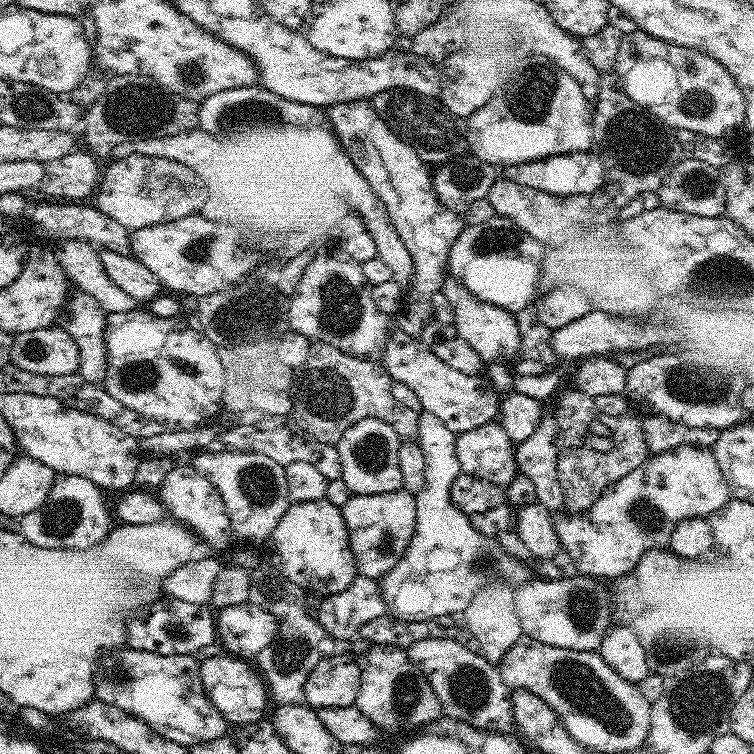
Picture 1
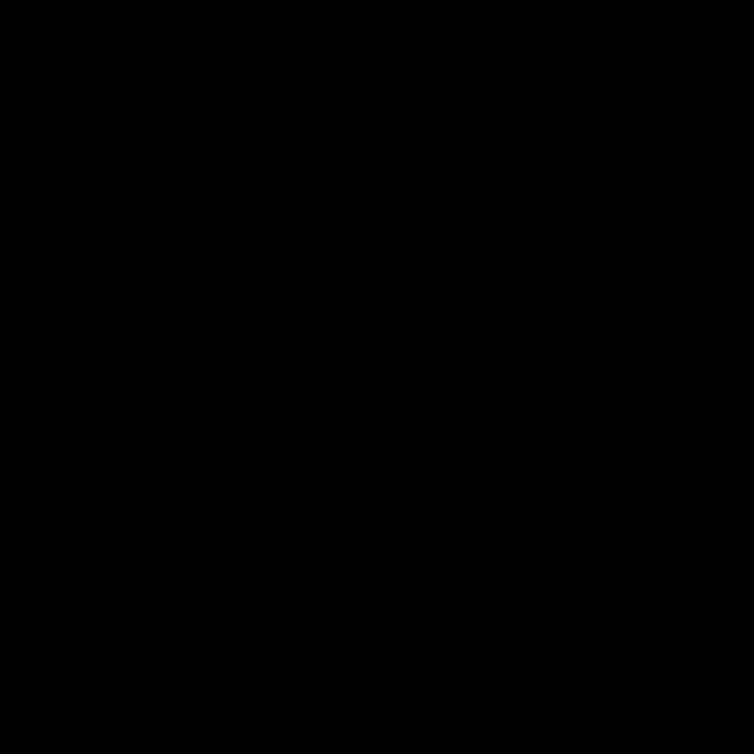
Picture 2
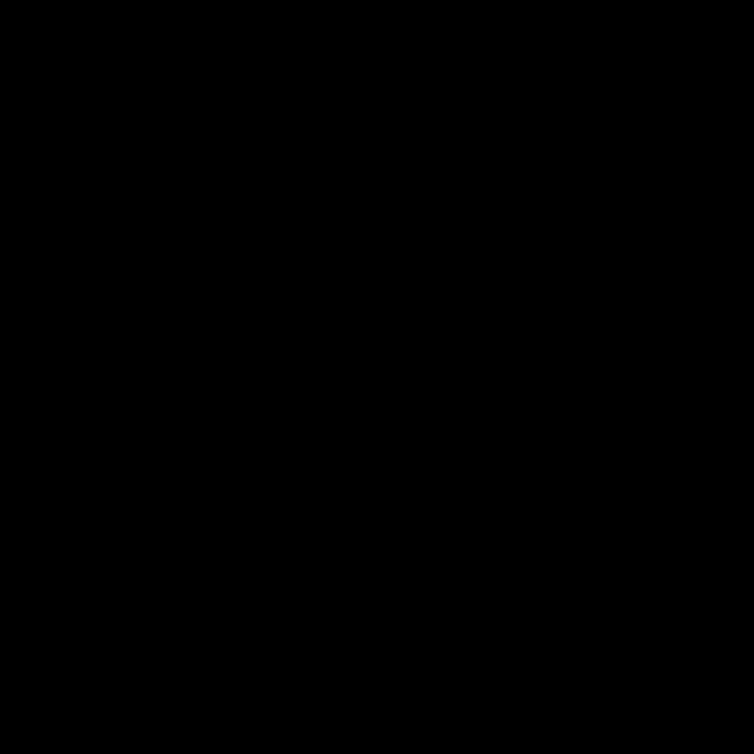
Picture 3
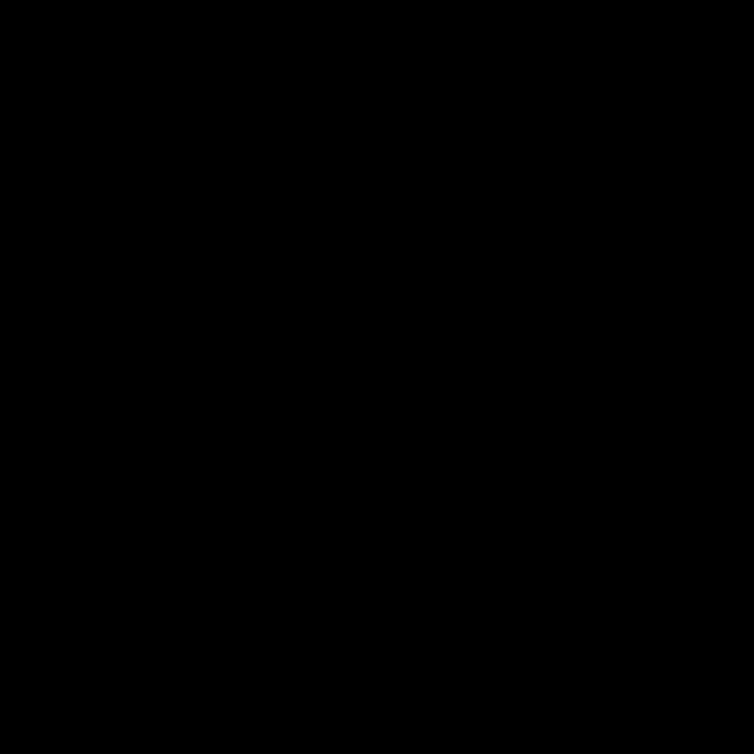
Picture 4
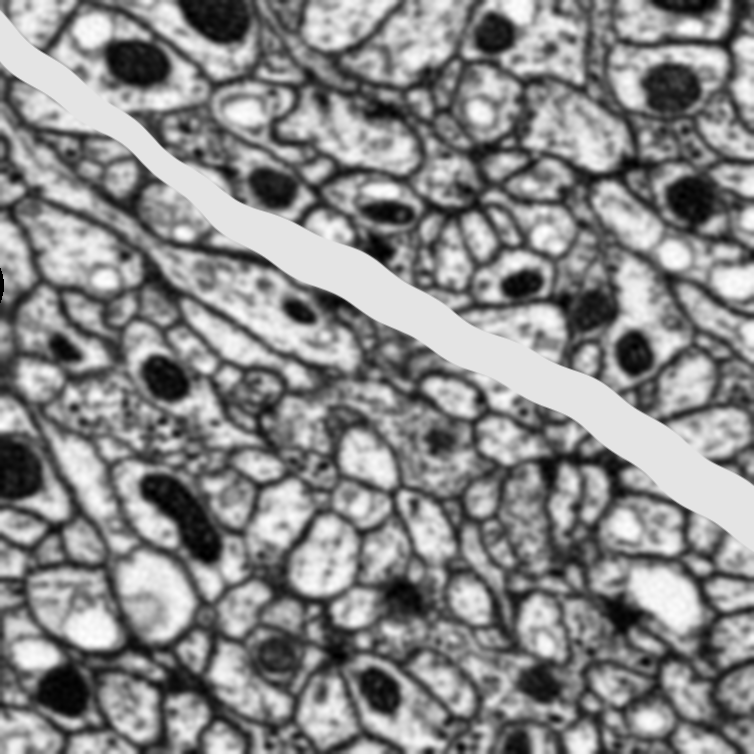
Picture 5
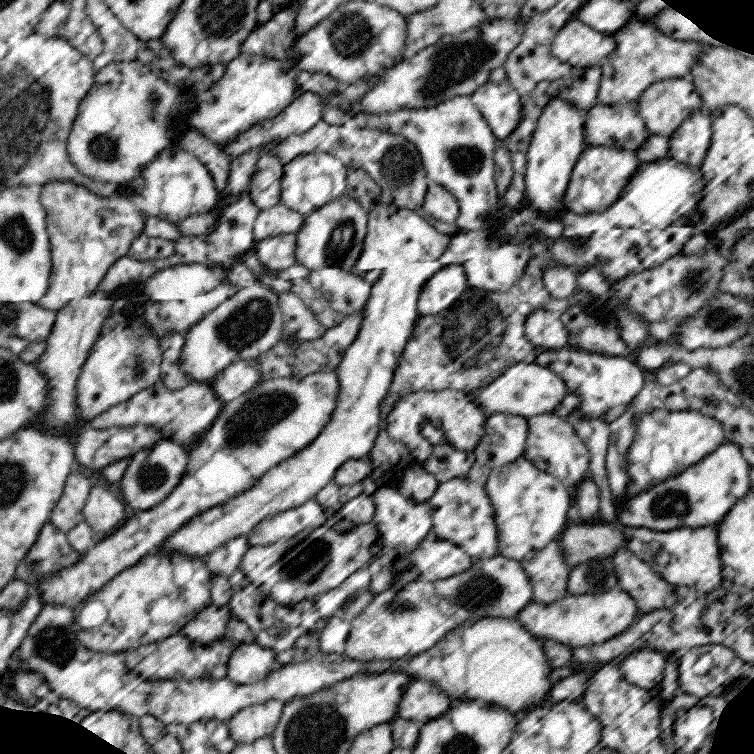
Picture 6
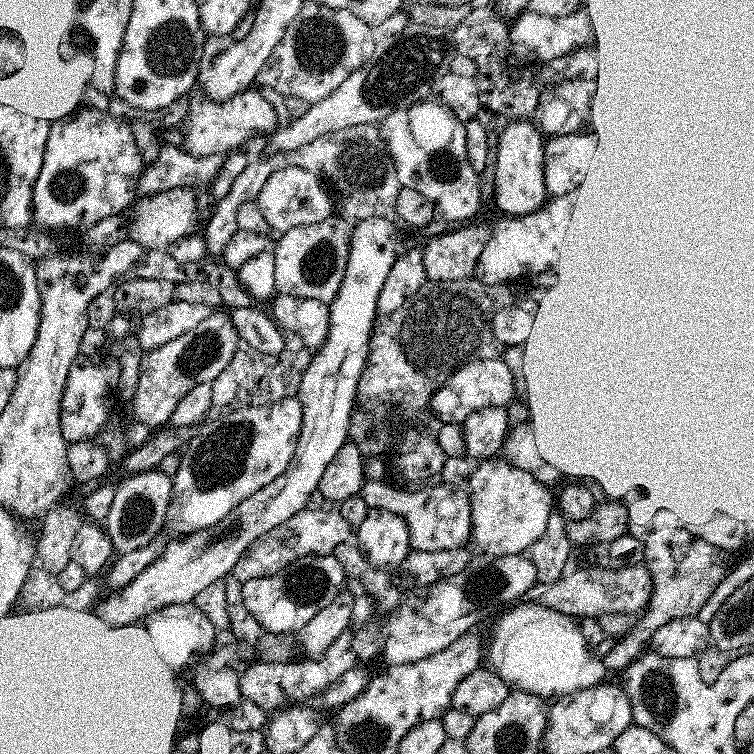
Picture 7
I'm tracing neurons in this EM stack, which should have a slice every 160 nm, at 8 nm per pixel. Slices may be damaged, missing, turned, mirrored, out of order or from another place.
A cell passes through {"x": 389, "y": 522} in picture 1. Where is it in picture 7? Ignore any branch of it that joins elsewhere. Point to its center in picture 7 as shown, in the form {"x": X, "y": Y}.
{"x": 512, "y": 509}

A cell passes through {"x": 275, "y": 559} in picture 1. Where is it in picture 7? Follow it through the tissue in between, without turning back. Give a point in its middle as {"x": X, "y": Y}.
{"x": 439, "y": 516}

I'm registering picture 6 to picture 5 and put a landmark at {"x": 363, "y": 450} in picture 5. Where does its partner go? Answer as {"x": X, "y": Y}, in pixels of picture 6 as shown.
{"x": 447, "y": 410}

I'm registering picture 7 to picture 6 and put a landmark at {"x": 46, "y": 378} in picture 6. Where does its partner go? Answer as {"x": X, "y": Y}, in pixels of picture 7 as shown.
{"x": 15, "y": 429}

